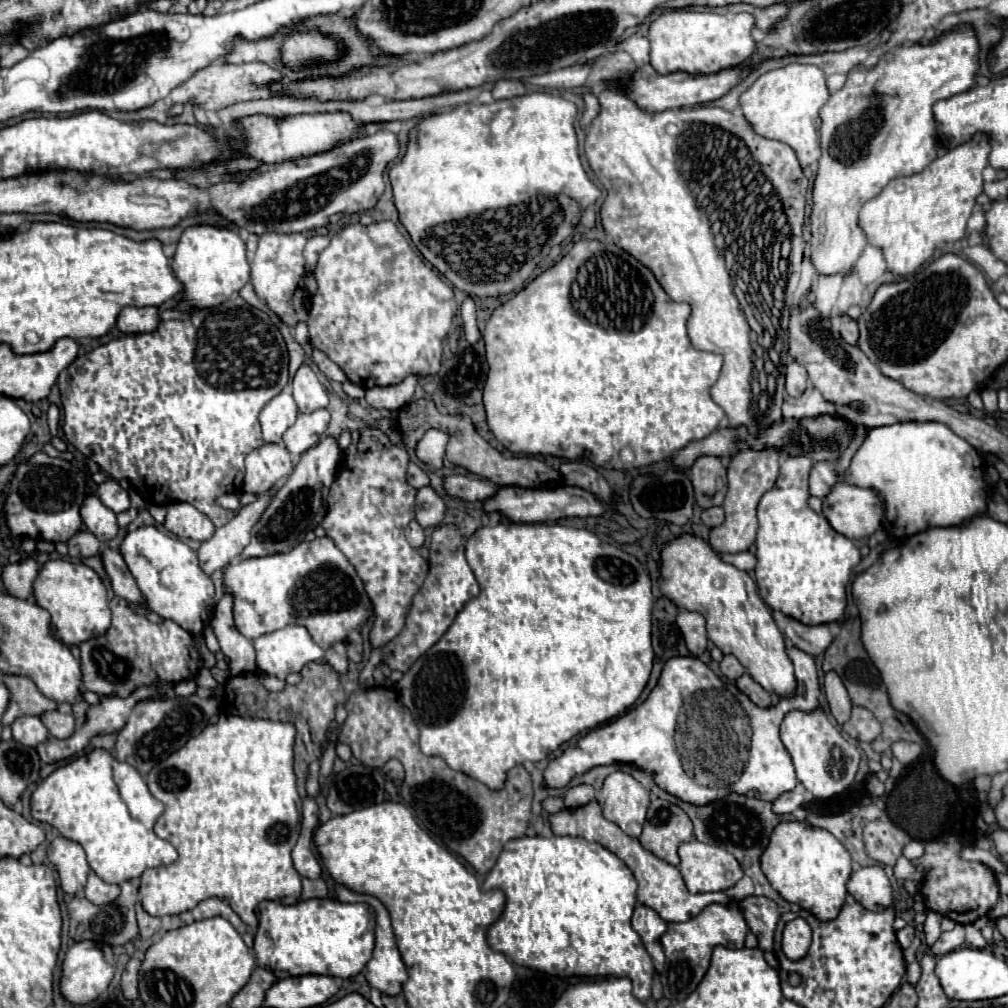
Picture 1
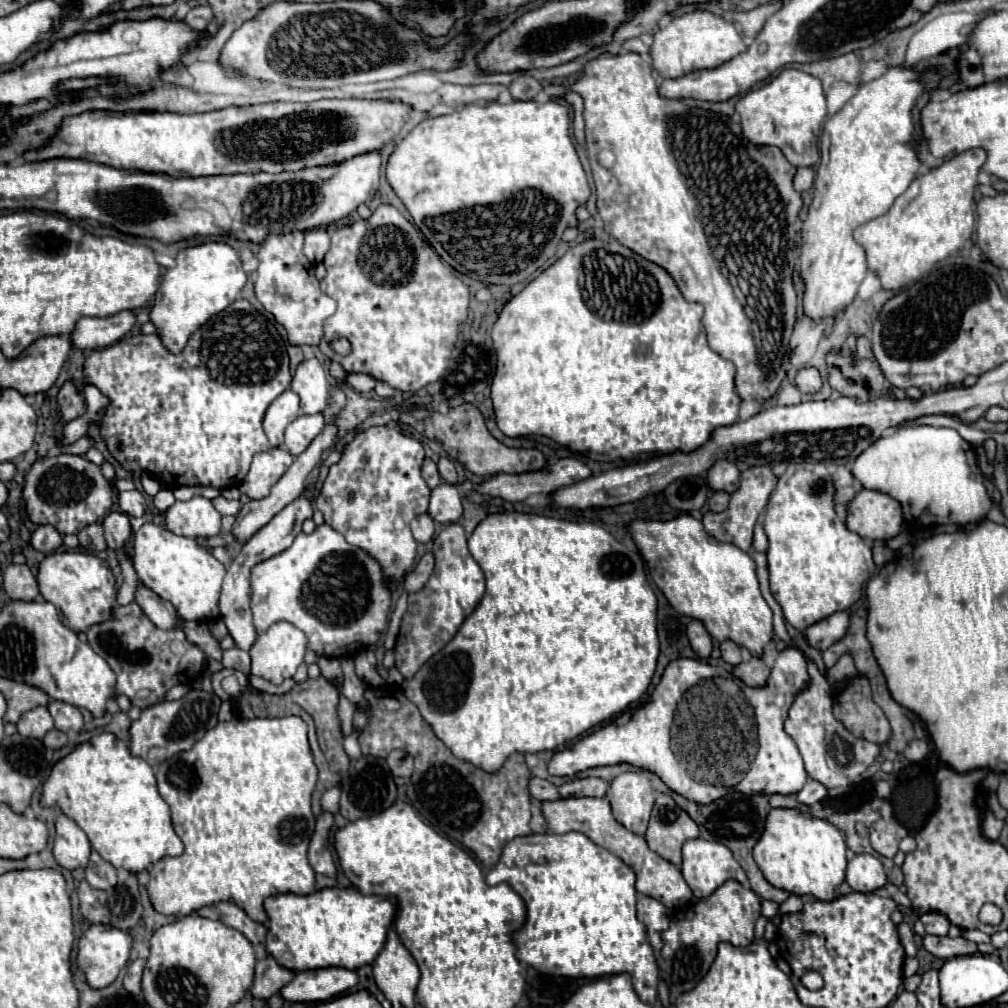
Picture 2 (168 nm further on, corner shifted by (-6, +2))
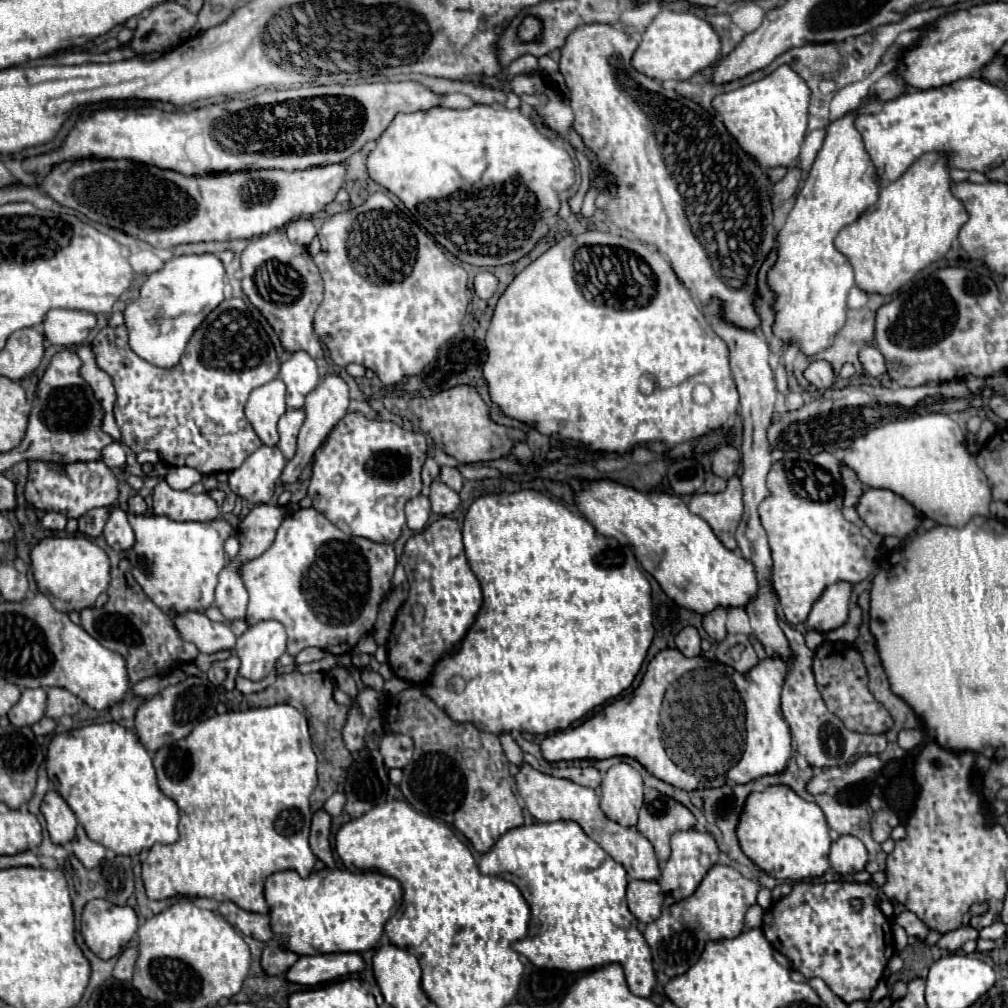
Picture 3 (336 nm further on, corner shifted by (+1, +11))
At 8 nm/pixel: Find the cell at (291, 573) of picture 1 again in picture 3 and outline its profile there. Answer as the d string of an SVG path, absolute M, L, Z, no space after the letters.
M298 509L286 515L276 531L274 543L256 559L244 565L244 587L250 595L248 601L248 625L256 625L266 619L280 621L288 633L286 653L296 657L306 647L320 647L332 655L350 653L358 639L374 629L380 601L390 591L392 575L396 567L396 555L392 543L374 543L364 537L350 537L336 529L316 509Z

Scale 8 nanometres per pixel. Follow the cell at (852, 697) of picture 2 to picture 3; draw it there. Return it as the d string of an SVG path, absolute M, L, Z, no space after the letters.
M824 641L814 653L814 677L816 687L822 693L826 707L842 719L850 731L858 733L886 733L892 727L892 717L882 703L874 699L868 691L868 671L864 667L862 655L852 643L844 641Z

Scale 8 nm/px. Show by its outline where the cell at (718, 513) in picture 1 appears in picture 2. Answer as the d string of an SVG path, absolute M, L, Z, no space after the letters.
M713 492L713 496L707 500L707 506L711 512L723 512L729 506L729 494L727 492Z

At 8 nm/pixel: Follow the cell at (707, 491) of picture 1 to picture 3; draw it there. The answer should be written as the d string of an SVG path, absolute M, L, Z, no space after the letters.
M732 445L720 447L712 457L712 471L722 479L734 477L738 473L738 467L740 467L740 453Z

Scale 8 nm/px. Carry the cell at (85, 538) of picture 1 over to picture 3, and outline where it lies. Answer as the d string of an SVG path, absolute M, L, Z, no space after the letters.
M98 507L98 509L90 509L88 513L84 513L80 519L78 519L78 531L82 535L88 535L88 537L98 537L102 535L102 529L108 521L108 515L110 515L110 507Z

